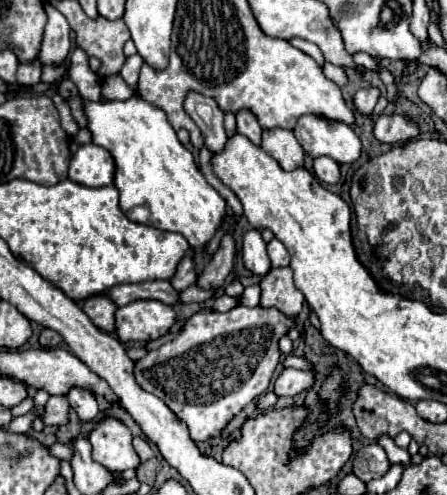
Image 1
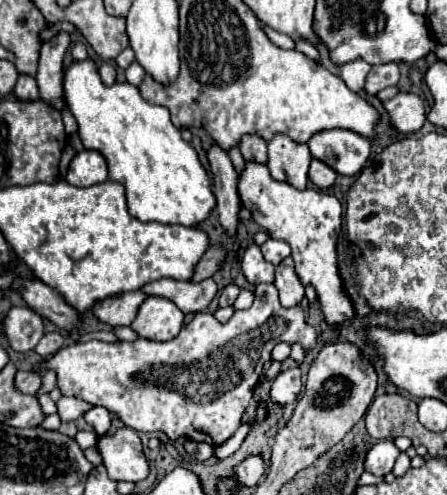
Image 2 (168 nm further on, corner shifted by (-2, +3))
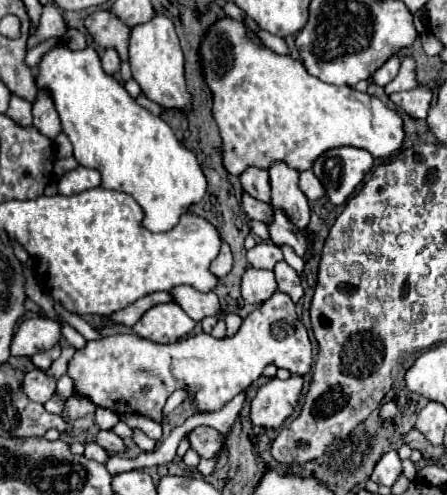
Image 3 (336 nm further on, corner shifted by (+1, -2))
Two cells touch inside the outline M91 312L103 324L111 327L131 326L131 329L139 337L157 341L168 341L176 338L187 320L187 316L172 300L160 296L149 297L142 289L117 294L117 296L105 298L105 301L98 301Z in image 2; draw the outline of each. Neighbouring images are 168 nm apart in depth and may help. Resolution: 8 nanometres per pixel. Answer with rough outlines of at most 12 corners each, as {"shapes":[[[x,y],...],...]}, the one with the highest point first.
{"shapes":[[[142,289],[98,301],[91,312],[108,326],[131,326],[148,297]],[[150,296],[131,329],[147,340],[178,336],[186,320],[172,300]]]}

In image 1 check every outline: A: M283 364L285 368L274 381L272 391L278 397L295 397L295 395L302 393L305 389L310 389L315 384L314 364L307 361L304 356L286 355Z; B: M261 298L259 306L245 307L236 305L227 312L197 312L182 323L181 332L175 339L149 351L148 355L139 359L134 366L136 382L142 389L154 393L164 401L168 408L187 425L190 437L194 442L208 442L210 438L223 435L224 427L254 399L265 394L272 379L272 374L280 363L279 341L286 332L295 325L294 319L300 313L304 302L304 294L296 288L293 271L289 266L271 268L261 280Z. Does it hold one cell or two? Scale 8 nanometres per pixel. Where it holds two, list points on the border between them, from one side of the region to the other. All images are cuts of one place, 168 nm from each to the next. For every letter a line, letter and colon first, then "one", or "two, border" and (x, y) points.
A: two, border (285, 368), (290, 366), (312, 370)
B: two, border (259, 306), (277, 308), (293, 320)

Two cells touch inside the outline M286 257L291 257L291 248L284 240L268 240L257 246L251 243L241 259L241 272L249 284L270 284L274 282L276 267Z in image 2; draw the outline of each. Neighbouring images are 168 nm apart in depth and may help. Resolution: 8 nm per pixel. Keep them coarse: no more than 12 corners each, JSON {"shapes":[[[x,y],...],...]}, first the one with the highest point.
{"shapes":[[[268,240],[260,246],[267,262],[278,266],[291,257],[284,240]],[[251,243],[241,259],[249,284],[274,282],[276,267]]]}

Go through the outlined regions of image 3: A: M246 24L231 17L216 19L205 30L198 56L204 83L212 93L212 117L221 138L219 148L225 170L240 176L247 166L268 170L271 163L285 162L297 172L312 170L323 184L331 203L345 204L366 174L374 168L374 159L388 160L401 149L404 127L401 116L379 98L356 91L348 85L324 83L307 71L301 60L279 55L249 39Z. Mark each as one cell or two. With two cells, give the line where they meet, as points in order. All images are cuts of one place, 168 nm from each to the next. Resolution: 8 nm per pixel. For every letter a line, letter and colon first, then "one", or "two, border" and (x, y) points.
A: two, border (374, 158), (359, 146), (343, 145), (325, 150), (312, 163), (312, 169)

